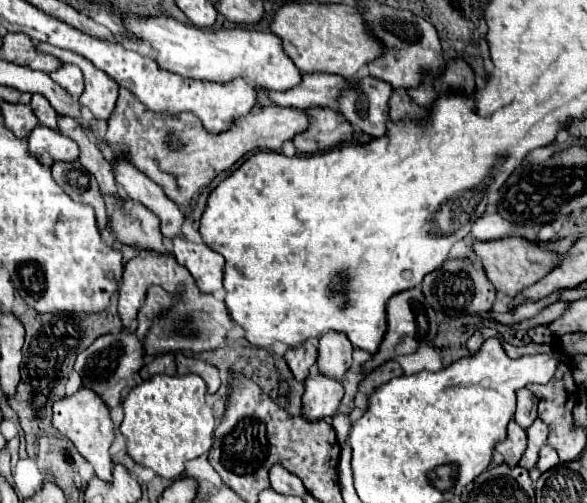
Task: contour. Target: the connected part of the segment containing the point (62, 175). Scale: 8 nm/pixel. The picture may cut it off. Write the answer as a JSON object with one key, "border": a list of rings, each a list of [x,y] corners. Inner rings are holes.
{"border":[[[54,162],[52,178],[74,202],[88,204],[94,208],[100,230],[104,230],[108,226],[104,196],[100,194],[98,182],[90,172],[86,172],[86,168],[80,162]]]}

